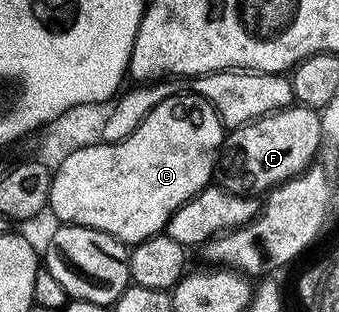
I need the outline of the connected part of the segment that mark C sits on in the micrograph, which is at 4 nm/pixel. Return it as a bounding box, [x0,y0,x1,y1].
[49,95,227,247]

